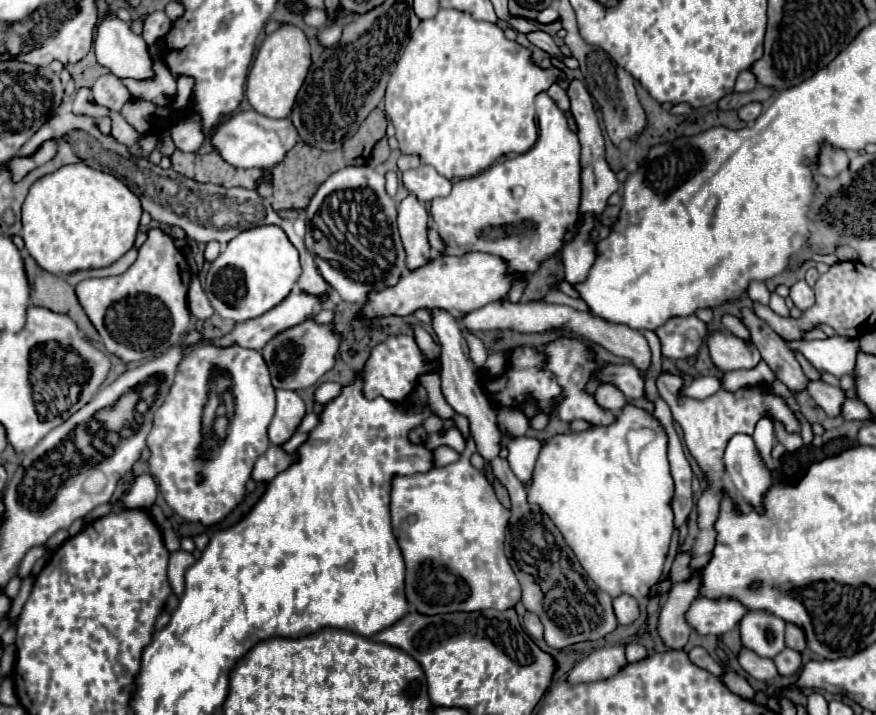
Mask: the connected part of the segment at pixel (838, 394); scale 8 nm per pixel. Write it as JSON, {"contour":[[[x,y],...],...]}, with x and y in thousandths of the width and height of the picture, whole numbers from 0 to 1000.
{"contour":[[[925,533],[922,550],[932,561],[932,566],[936,566],[947,583],[959,583],[961,566],[966,558],[966,550],[961,541],[950,541],[941,533]]]}

